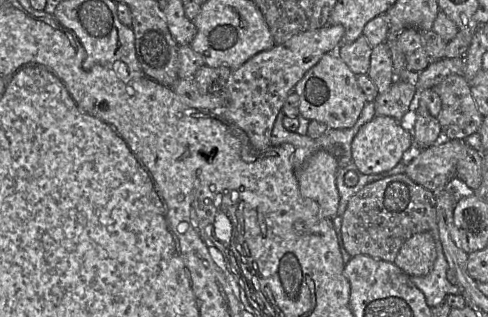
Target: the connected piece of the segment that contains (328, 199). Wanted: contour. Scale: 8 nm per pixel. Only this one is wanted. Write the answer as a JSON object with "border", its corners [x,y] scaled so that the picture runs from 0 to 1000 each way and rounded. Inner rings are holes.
{"border":[[[668,473],[639,486],[615,536],[605,536],[615,612],[652,647],[654,675],[684,691],[697,618],[689,587],[693,505]]]}

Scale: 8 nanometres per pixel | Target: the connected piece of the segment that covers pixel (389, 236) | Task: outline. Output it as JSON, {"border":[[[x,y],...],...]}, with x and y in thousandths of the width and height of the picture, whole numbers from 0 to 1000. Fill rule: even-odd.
{"border":[[[820,546],[758,574],[732,603],[715,628],[701,678],[699,732],[705,779],[719,811],[746,801],[770,817],[807,826],[832,757],[850,738],[879,732],[895,716],[889,609],[848,574],[832,546]]]}

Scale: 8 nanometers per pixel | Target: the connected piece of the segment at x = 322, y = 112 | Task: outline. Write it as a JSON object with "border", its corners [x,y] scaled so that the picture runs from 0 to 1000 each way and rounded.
{"border":[[[674,167],[664,170],[656,192],[629,224],[607,265],[602,287],[615,306],[615,363],[635,382],[660,385],[678,407],[723,401],[754,322],[732,259],[732,240],[697,180]]]}

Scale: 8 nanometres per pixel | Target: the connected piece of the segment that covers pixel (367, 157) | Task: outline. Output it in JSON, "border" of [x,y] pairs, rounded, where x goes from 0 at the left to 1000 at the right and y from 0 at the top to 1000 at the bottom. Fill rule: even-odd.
{"border":[[[770,363],[748,388],[721,445],[721,511],[744,549],[777,549],[807,530],[822,505],[826,483],[844,461],[846,429],[826,404],[811,375]]]}

